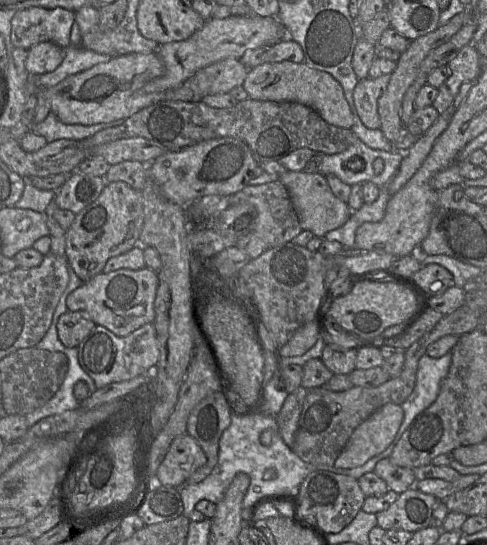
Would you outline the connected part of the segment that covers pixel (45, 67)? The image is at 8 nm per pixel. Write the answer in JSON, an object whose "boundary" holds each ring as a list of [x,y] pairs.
{"boundary":[[[41,42],[27,50],[26,70],[30,75],[53,72],[64,59],[64,50],[52,42]]]}

